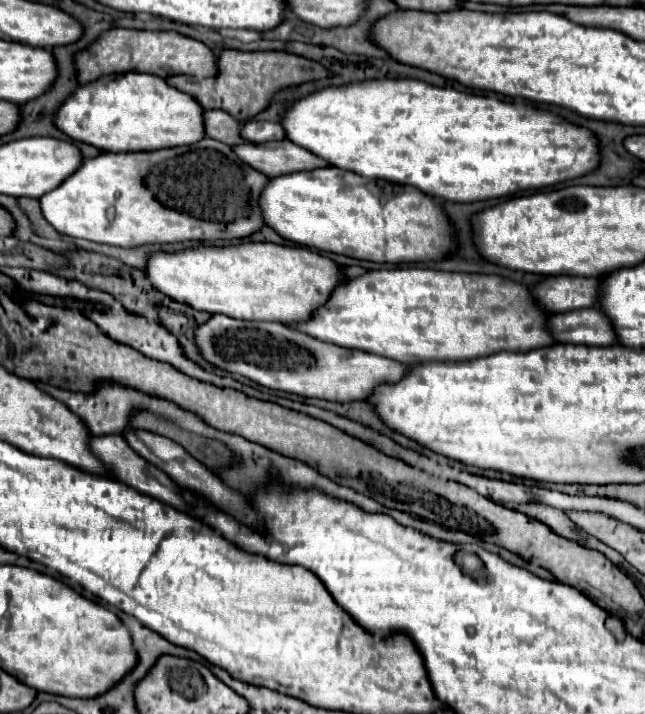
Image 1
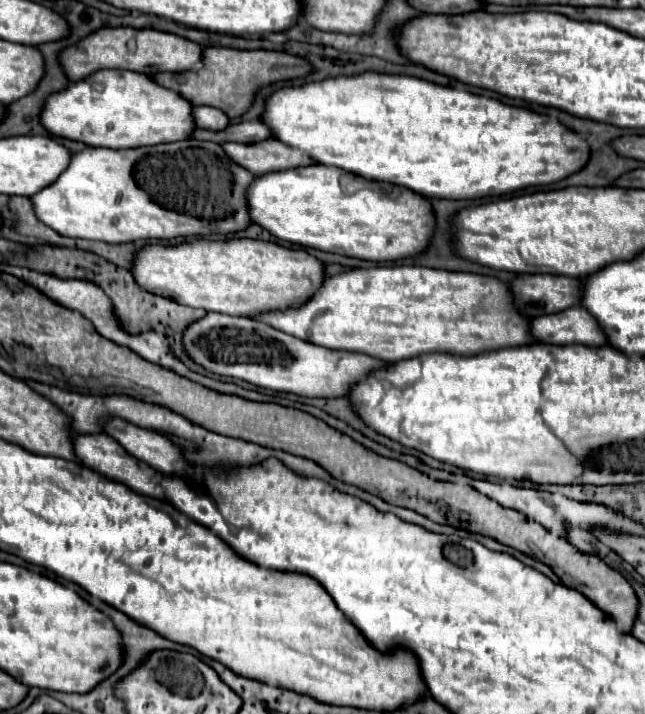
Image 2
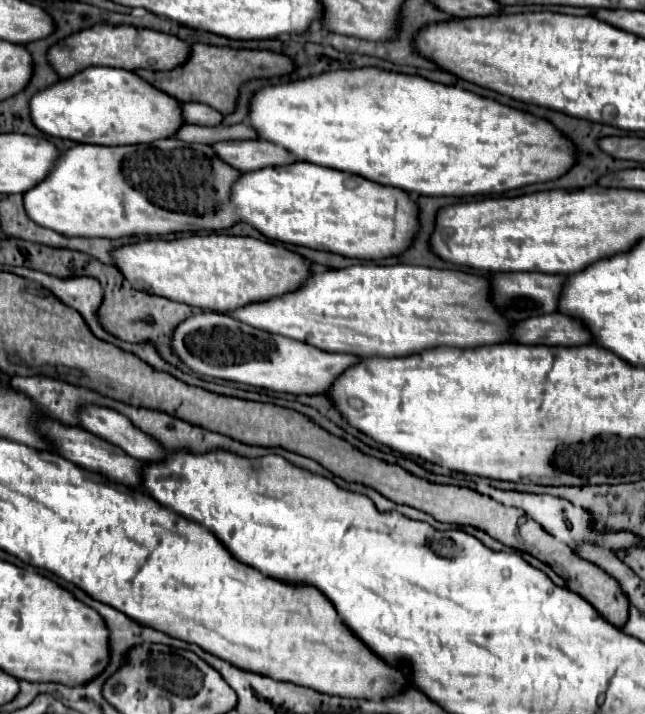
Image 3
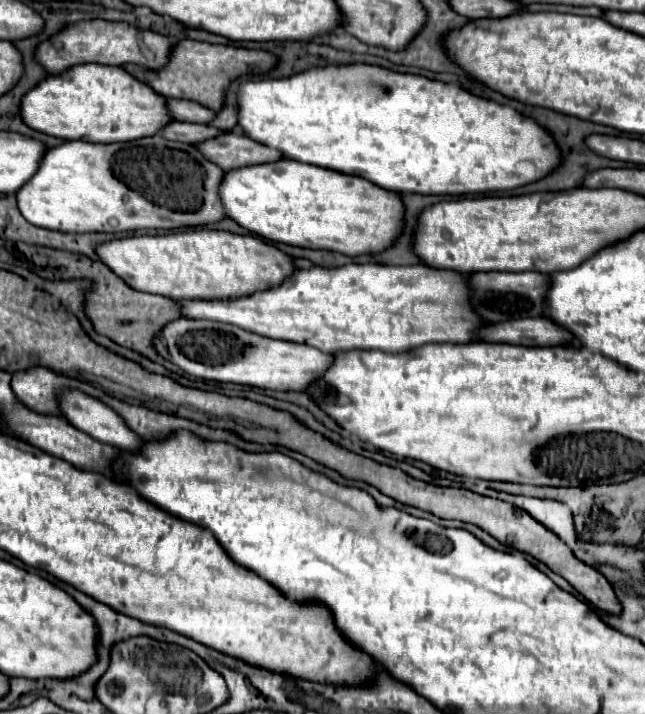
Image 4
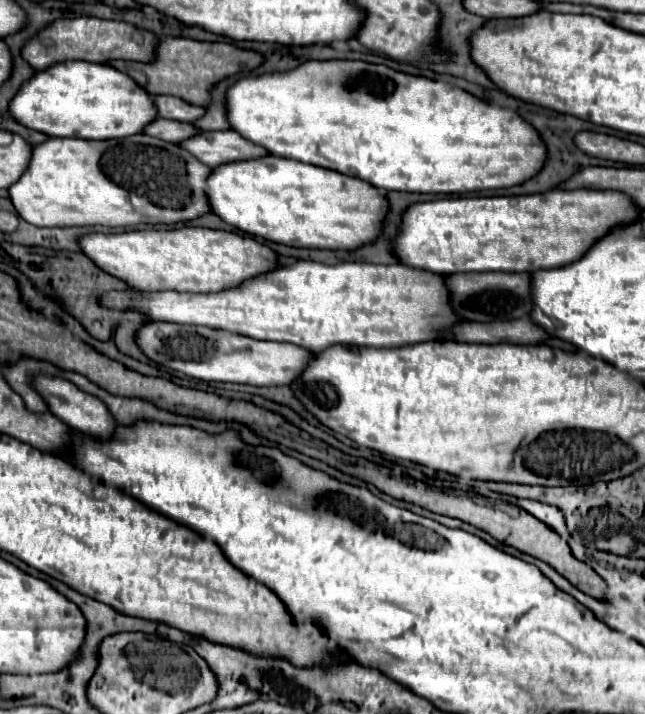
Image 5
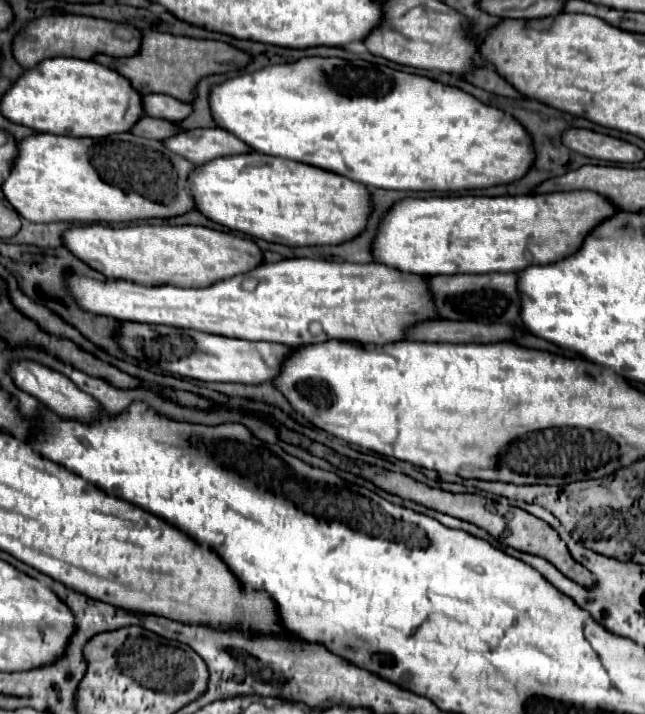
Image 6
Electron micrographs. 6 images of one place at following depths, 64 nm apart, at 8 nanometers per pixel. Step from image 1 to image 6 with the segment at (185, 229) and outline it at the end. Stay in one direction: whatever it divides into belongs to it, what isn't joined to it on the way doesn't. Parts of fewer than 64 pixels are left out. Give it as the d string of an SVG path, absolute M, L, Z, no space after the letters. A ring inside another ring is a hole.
M34 134L18 142L20 156L2 190L14 210L30 222L132 222L148 218L176 218L196 208L188 190L188 176L194 164L168 150L160 140L136 134L112 134L106 138L72 138L54 134Z

